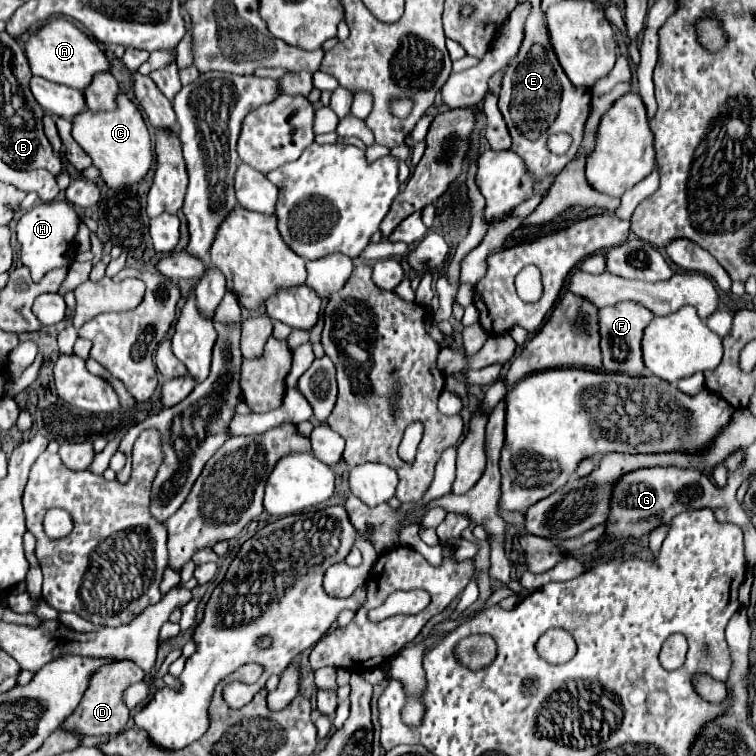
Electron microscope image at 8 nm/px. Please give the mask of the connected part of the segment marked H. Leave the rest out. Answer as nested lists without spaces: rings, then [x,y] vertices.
[[[53,201],[51,205],[37,203],[33,209],[21,215],[15,227],[17,241],[21,245],[21,263],[31,269],[31,279],[39,281],[43,273],[55,269],[55,267],[67,267],[69,265],[69,255],[75,251],[73,237],[77,233],[79,225],[79,215],[75,213],[73,205],[67,201]]]

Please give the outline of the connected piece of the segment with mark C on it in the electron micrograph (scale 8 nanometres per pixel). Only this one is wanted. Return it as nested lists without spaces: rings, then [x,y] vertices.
[[[123,93],[115,97],[115,111],[103,111],[93,113],[89,109],[81,111],[73,117],[73,139],[81,145],[81,149],[93,159],[93,165],[101,171],[101,179],[107,183],[107,187],[123,187],[141,181],[153,161],[153,147],[151,137],[147,131],[147,125],[135,107]]]

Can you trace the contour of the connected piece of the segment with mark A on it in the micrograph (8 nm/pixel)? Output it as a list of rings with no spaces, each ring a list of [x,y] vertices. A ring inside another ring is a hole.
[[[61,17],[49,19],[35,33],[31,33],[31,37],[25,41],[23,51],[25,51],[25,57],[29,61],[33,75],[39,75],[47,81],[61,83],[61,85],[67,85],[73,89],[85,89],[95,73],[109,69],[109,61],[107,61],[105,53],[97,47],[97,43],[93,39],[89,39],[73,23],[69,23],[67,19],[61,19]]]

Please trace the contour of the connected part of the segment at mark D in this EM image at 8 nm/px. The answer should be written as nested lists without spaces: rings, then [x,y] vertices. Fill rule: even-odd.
[[[117,661],[113,665],[105,665],[91,677],[91,683],[89,683],[79,707],[71,713],[71,717],[67,717],[63,727],[81,731],[85,735],[103,735],[103,733],[115,735],[115,733],[123,731],[129,721],[129,709],[123,701],[123,693],[133,683],[139,683],[143,677],[145,677],[145,671],[139,669],[139,665],[135,665],[133,661]]]

